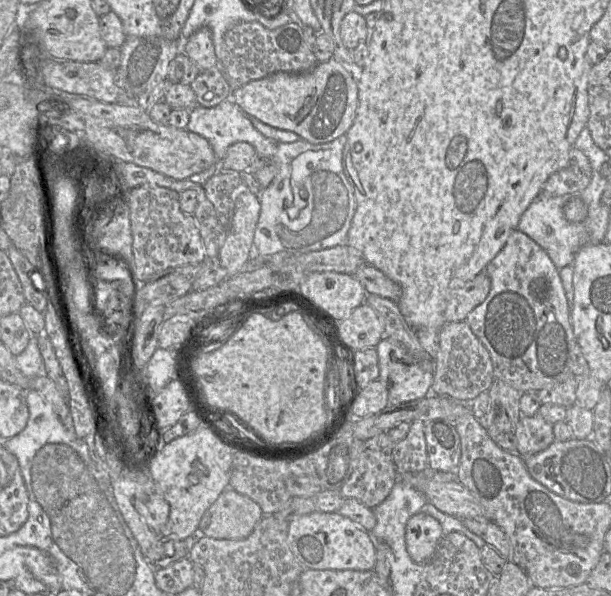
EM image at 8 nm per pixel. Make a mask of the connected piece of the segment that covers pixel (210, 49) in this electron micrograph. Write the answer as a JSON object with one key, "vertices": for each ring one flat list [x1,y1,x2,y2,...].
{"vertices":[[202,27,187,40,182,40,181,52,201,70,207,70,217,65,217,56,210,29]]}

